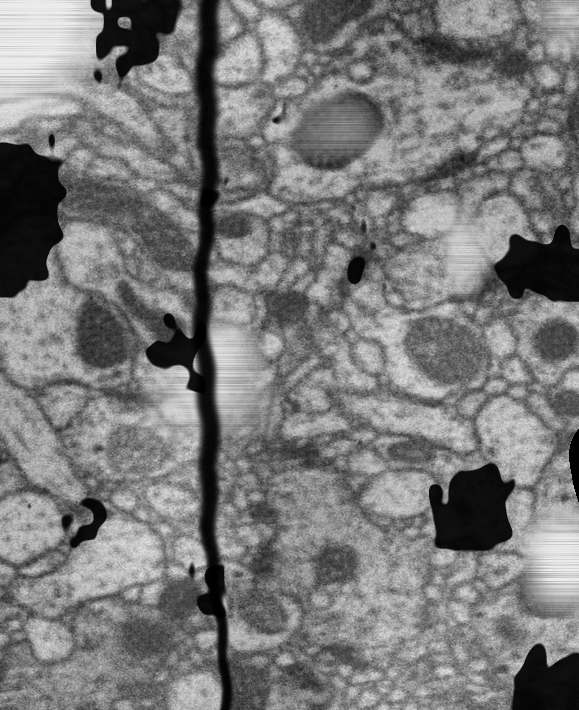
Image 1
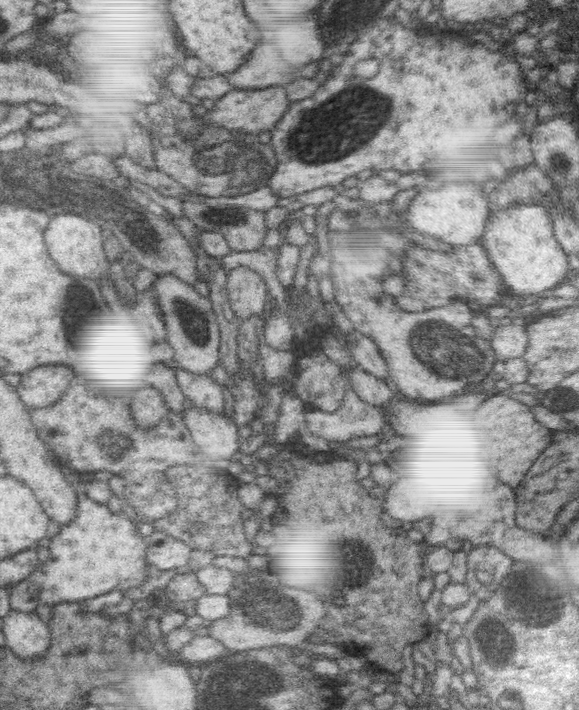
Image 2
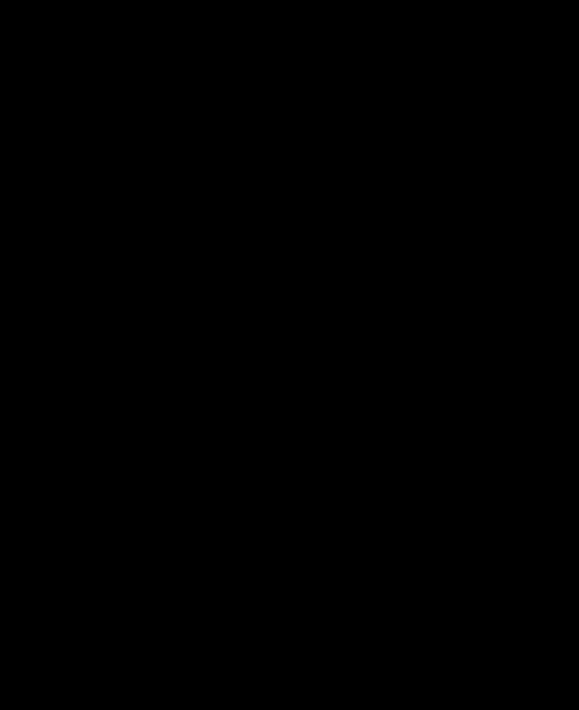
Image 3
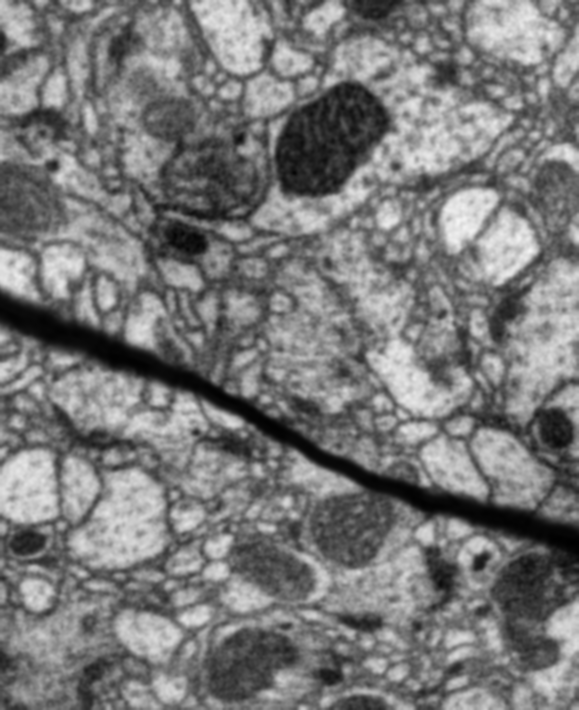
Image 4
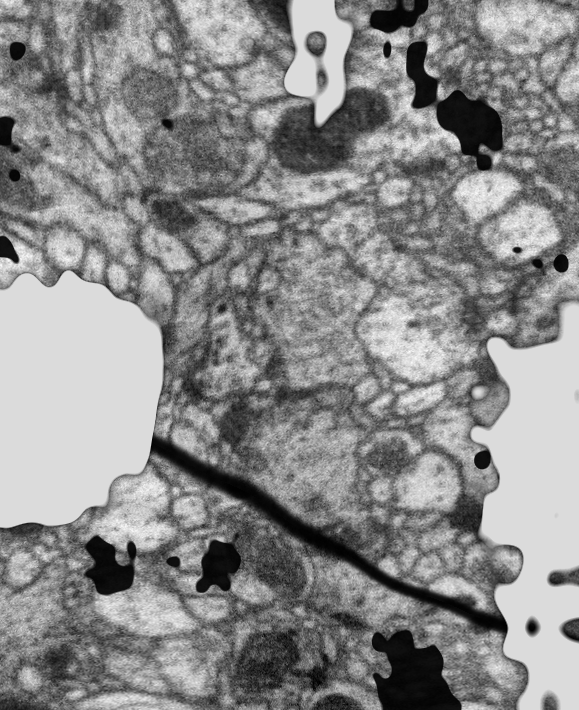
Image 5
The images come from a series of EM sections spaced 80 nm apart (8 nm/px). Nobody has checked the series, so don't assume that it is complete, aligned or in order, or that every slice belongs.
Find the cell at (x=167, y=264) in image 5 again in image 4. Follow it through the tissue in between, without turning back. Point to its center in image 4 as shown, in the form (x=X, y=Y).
(x=176, y=274)

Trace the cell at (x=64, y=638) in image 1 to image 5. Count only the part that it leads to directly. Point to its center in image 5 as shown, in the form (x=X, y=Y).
(x=20, y=570)

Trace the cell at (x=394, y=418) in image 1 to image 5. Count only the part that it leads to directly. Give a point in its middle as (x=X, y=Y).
(x=448, y=426)

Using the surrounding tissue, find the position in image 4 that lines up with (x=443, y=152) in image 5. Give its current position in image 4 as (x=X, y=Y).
(x=435, y=161)

